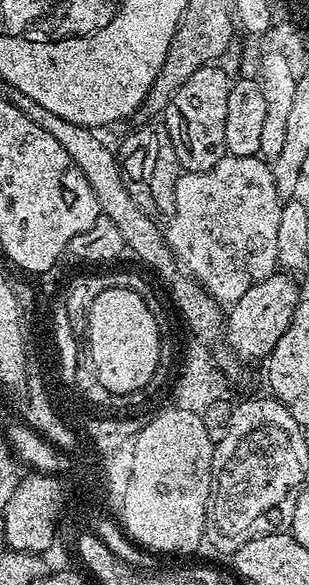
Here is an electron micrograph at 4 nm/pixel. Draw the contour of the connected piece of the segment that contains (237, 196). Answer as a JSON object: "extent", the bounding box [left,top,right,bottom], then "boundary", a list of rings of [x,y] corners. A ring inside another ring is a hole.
{"extent":[166,155,282,305],"boundary":[[[225,155],[209,172],[189,172],[181,175],[176,187],[176,210],[166,224],[166,243],[173,257],[188,267],[187,275],[210,293],[221,305],[235,304],[252,284],[277,271],[278,218],[282,201],[271,167],[254,156]]]}

